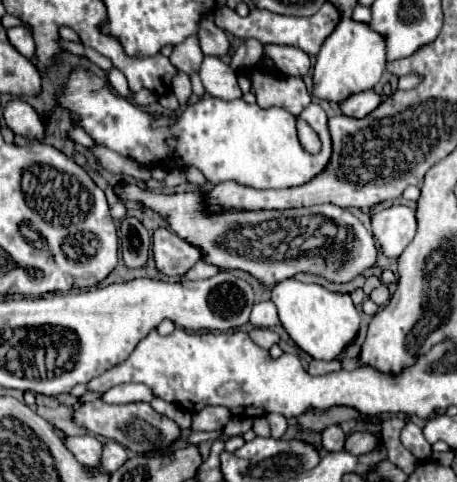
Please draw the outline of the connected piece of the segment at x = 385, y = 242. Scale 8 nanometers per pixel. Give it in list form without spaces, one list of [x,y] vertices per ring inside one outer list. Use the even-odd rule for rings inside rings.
[[[403,204],[385,208],[371,218],[371,230],[385,256],[399,256],[415,238],[415,210]]]

